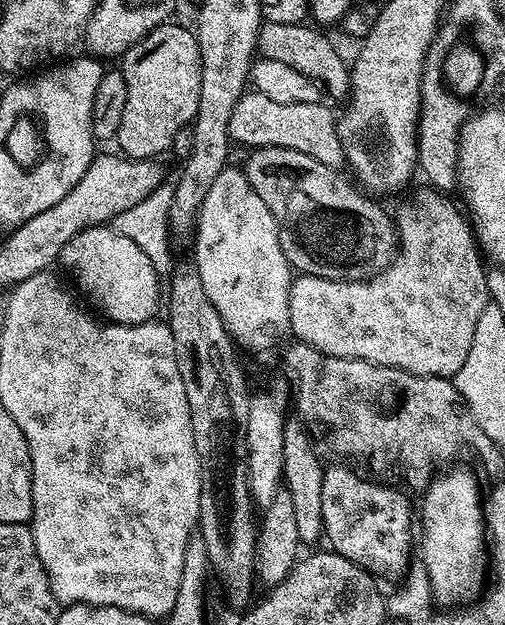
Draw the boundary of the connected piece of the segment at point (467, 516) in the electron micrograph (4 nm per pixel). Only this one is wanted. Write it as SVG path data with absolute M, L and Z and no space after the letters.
M459 467L456 471L441 475L432 478L421 495L423 498L423 536L420 539L418 536L417 551L418 554L420 551L421 560L427 567L434 602L439 605L444 603L442 605L444 608L451 609L464 601L474 600L484 590L489 579L489 548L483 521L485 495L482 490L479 492L479 483L475 480L474 473Z

